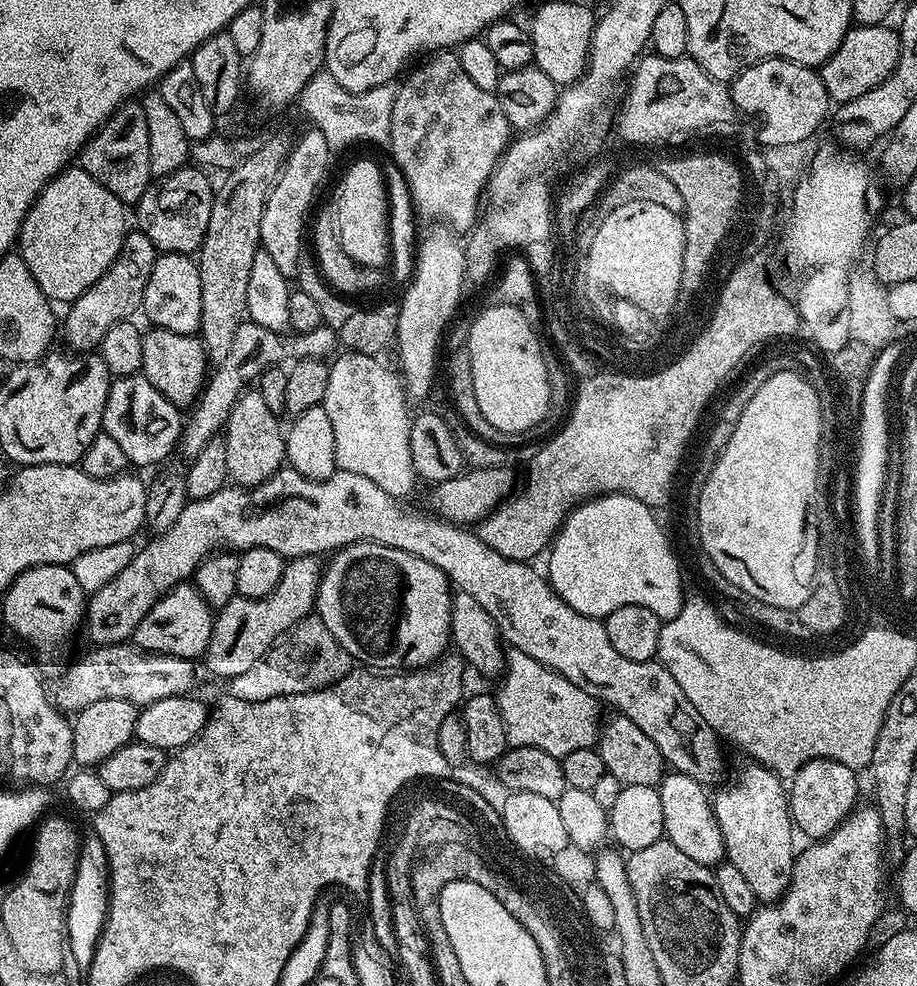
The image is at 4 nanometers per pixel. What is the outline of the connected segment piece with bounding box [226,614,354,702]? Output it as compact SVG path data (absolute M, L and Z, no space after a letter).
M309 614L302 617L296 625L288 632L283 632L267 650L260 655L243 674L231 677L227 681L227 695L238 698L242 702L266 702L266 698L278 698L279 696L289 696L290 694L306 694L314 690L328 688L334 682L346 678L348 672L353 671L354 661L350 653L340 645L338 638L326 630L326 626L321 622L319 615Z

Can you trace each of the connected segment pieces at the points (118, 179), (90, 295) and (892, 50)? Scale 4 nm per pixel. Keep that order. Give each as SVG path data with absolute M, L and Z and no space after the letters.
M125 102L78 153L79 167L93 176L110 194L114 194L126 206L134 206L154 183L150 170L150 134L146 127L146 110L143 103Z
M139 230L129 231L110 270L106 270L106 274L102 274L102 278L98 278L98 282L94 282L90 290L86 290L78 299L67 305L68 313L62 316L62 336L68 339L69 349L80 354L88 354L99 349L102 338L106 338L106 330L110 330L110 326L135 317L135 312L141 311L146 294L146 282L150 282L150 270L154 270L157 255L154 242L150 242L146 234Z
M887 23L859 25L848 29L838 50L830 54L826 63L819 65L818 71L828 91L829 101L837 105L859 98L867 91L874 90L898 66L900 57L900 33L895 27L887 28Z

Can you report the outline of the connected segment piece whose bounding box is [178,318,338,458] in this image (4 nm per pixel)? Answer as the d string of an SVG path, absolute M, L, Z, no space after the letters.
M245 318L234 334L226 358L222 358L222 362L215 365L212 370L214 371L213 374L211 371L198 403L191 409L191 412L193 411L192 418L183 423L178 441L178 452L181 452L185 458L197 456L207 446L209 440L223 433L224 425L228 423L230 418L230 410L237 398L251 385L248 383L251 380L252 383L259 381L260 375L268 368L279 365L281 363L280 359L287 352L289 361L292 362L305 360L306 358L324 360L337 351L336 336L338 336L337 329L327 326L321 326L309 332L298 332L283 336L279 332L266 330L266 326L258 326L258 322Z

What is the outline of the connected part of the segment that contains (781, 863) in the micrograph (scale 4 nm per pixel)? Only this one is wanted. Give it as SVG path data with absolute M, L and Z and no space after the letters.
M744 762L734 778L736 784L717 787L711 797L714 818L718 818L718 830L722 830L724 855L727 863L744 875L757 901L775 902L788 889L797 858L792 852L794 825L788 813L786 784L775 772L755 762Z

